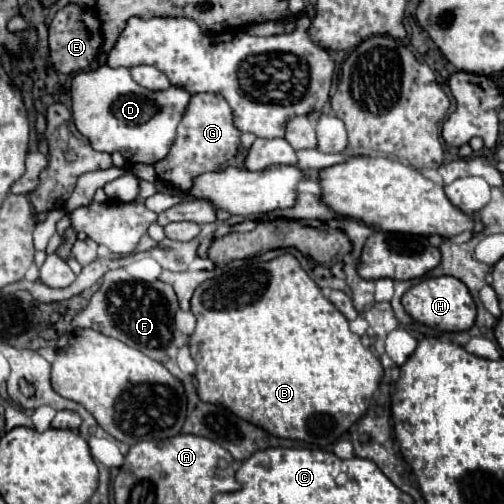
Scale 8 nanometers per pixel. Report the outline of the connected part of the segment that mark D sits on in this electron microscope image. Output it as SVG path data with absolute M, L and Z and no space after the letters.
M103 65L103 67L97 67L95 71L77 73L71 83L71 109L73 109L73 121L75 121L77 131L89 139L89 143L95 151L105 151L105 153L117 151L131 165L157 163L169 153L169 149L175 141L177 125L179 125L189 101L191 101L191 93L185 87L171 85L165 91L149 91L149 89L137 85L131 79L129 69L125 69L125 67L113 69L109 65Z

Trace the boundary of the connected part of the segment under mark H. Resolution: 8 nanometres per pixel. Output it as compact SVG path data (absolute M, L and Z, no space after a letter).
M427 277L421 279L417 285L413 285L405 295L403 295L403 307L405 311L415 319L421 321L433 329L441 331L467 331L475 323L477 315L477 305L465 287L455 277Z

